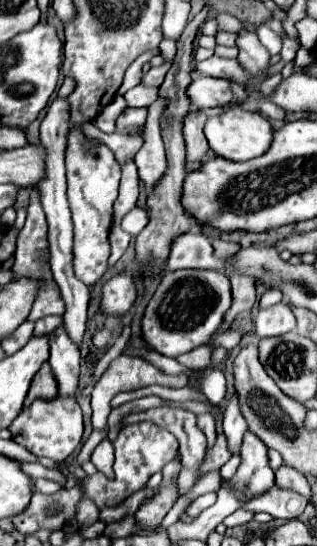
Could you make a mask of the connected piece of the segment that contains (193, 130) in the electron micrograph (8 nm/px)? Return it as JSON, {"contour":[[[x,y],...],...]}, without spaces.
{"contour":[[[189,111],[185,117],[185,127],[183,127],[183,135],[185,135],[185,149],[187,149],[187,161],[201,161],[205,151],[209,149],[205,133],[203,133],[203,123],[205,123],[207,115],[203,113],[195,113]]]}

